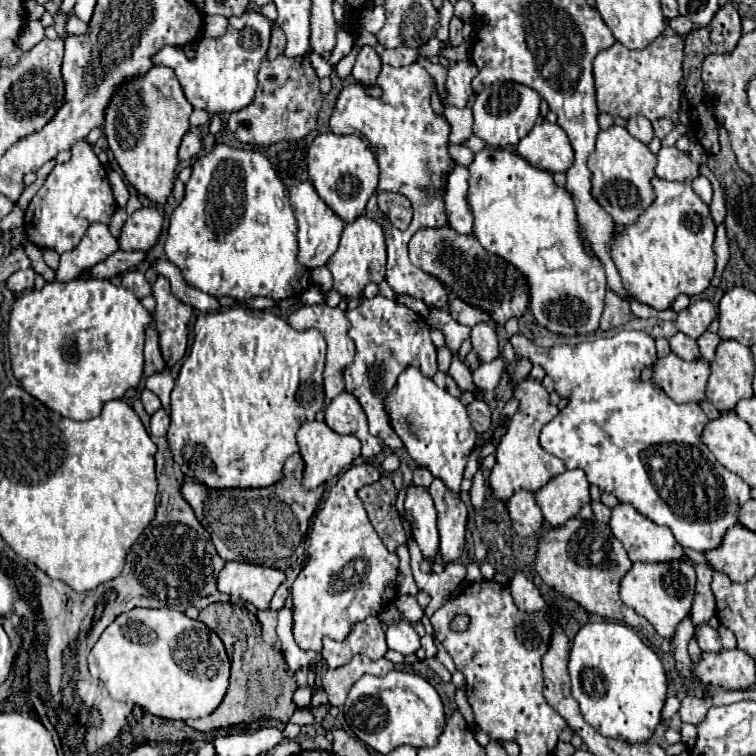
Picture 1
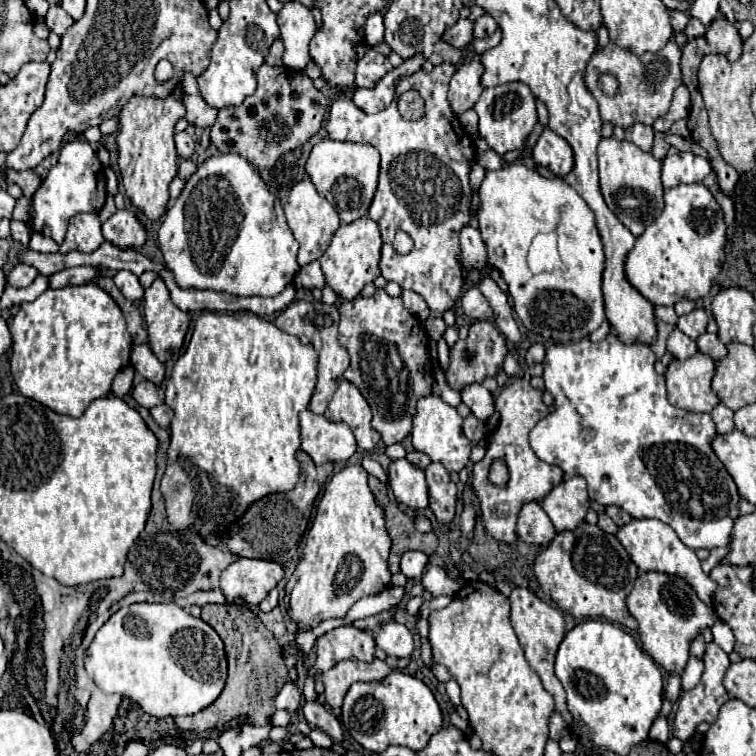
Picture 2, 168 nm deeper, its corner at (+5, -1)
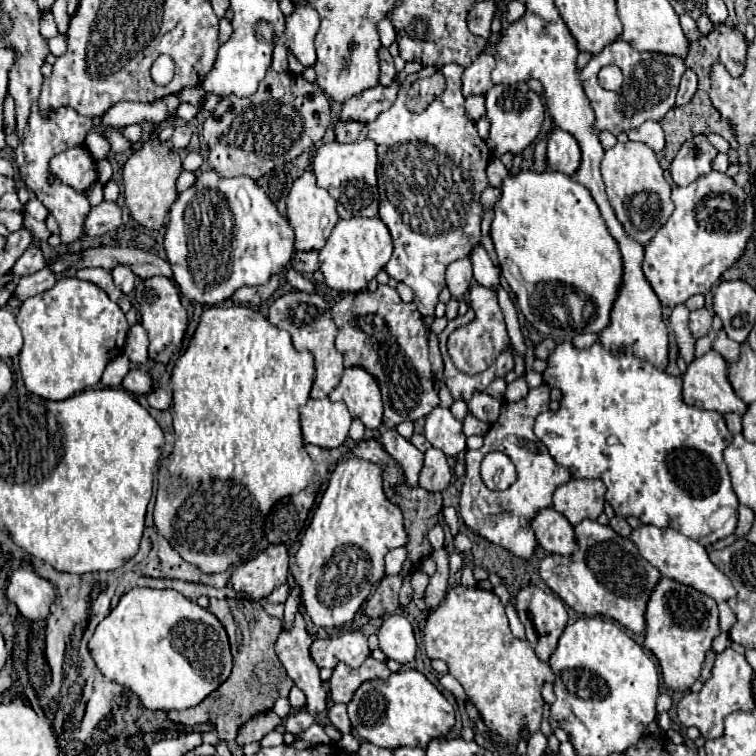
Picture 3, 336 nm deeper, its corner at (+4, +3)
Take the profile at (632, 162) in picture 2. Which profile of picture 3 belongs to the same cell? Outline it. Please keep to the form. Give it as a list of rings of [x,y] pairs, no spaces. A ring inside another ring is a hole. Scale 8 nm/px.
[[[636,141],[628,143],[616,143],[612,149],[604,153],[602,159],[602,177],[606,183],[606,193],[610,199],[610,205],[622,223],[626,235],[640,245],[648,245],[656,231],[668,221],[668,217],[674,211],[674,203],[670,199],[670,183],[664,179],[664,171],[658,163],[656,153]]]

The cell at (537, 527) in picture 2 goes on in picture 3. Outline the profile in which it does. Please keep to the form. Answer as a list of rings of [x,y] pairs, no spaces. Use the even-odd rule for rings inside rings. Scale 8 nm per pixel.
[[[542,509],[532,519],[532,529],[536,533],[536,539],[540,547],[544,547],[550,553],[558,555],[570,555],[574,549],[578,549],[574,527],[562,517],[562,513],[550,509]]]

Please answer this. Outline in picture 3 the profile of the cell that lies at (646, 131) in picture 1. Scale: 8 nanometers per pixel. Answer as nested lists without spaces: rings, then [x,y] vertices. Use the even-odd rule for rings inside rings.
[[[656,121],[642,123],[638,129],[628,131],[628,137],[630,137],[630,141],[646,143],[656,153],[660,153],[664,149],[664,131],[662,131],[662,127]]]

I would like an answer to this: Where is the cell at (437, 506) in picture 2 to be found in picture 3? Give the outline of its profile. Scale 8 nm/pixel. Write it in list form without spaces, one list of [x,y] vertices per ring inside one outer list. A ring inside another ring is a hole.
[[[430,447],[424,453],[424,465],[420,471],[418,485],[424,487],[426,491],[444,491],[450,483],[450,467],[446,461],[446,455],[440,449]]]

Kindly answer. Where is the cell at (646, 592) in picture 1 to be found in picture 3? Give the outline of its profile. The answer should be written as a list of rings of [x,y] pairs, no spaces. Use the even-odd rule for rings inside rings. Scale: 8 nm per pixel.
[[[668,577],[656,585],[646,609],[644,647],[648,647],[658,659],[662,683],[670,691],[688,691],[700,679],[706,653],[712,649],[712,641],[718,635],[718,607],[712,597]]]

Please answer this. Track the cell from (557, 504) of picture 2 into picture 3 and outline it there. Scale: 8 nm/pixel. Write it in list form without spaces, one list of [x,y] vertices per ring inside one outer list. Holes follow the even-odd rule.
[[[570,479],[554,491],[552,507],[562,513],[572,525],[582,519],[598,519],[604,511],[606,487],[598,479]]]

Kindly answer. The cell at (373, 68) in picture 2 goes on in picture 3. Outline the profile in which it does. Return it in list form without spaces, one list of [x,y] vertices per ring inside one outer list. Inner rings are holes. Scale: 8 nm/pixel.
[[[386,47],[380,49],[380,85],[392,85],[396,77],[396,67],[394,67],[394,59],[388,53]]]

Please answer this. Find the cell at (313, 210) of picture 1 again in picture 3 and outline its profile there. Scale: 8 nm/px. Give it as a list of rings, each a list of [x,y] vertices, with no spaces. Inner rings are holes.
[[[306,171],[302,177],[298,177],[288,193],[288,221],[294,231],[294,247],[296,251],[310,251],[316,249],[320,251],[324,243],[330,237],[330,231],[338,223],[338,211],[336,211],[336,201],[330,197],[326,189],[320,189],[316,185],[316,177],[312,171]]]

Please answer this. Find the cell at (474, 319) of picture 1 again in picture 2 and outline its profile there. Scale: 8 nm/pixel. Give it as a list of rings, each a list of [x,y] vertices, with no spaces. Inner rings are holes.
[[[469,287],[463,293],[463,297],[461,297],[461,311],[467,317],[482,317],[482,319],[493,317],[489,301],[485,299],[485,295],[477,287]]]

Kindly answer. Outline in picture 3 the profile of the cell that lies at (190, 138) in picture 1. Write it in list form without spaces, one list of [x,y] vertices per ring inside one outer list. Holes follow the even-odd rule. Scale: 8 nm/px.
[[[178,125],[178,127],[174,129],[172,139],[170,139],[170,147],[172,147],[174,151],[184,149],[184,147],[190,143],[190,137],[192,137],[192,131],[190,131],[186,125]]]

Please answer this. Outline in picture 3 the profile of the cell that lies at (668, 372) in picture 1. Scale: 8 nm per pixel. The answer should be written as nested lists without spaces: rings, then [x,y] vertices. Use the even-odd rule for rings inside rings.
[[[714,351],[706,353],[700,359],[694,359],[686,373],[684,381],[684,401],[698,409],[726,413],[746,413],[748,405],[734,393],[728,381],[728,363]]]

